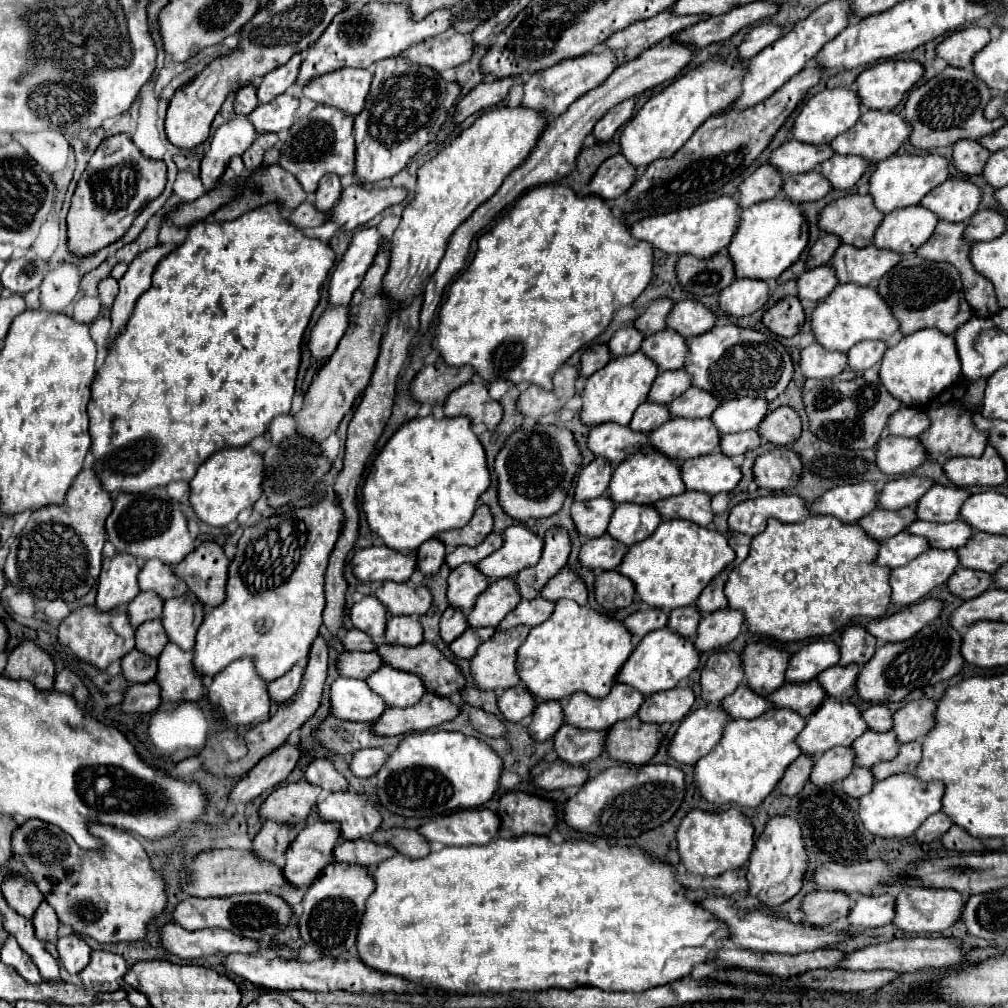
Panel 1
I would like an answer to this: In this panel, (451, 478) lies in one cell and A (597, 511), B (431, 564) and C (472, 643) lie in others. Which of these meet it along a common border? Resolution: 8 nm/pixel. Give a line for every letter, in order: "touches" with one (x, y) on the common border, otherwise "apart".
A: apart
B: touches (425, 541)
C: apart

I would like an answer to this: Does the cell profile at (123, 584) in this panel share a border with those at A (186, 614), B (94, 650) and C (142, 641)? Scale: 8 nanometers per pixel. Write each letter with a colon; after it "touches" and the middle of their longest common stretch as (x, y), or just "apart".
A: apart
B: touches (109, 609)
C: apart

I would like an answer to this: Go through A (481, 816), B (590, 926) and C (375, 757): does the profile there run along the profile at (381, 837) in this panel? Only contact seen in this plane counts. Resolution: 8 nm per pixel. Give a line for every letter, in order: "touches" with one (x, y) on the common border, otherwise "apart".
A: touches (422, 835)
B: touches (412, 857)
C: apart

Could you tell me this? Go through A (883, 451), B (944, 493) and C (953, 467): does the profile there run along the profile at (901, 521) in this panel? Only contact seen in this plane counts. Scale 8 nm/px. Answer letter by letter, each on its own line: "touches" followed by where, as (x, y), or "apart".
A: apart
B: touches (916, 511)
C: apart

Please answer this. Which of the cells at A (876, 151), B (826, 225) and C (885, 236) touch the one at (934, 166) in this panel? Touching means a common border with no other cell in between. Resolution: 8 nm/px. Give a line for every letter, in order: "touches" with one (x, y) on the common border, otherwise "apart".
A: touches (887, 157)
B: touches (875, 205)
C: touches (902, 207)

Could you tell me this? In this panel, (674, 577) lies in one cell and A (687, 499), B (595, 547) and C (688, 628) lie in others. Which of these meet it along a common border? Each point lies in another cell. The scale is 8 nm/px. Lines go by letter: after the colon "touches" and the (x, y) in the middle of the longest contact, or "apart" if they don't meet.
A: touches (688, 521)
B: touches (622, 558)
C: touches (682, 606)

